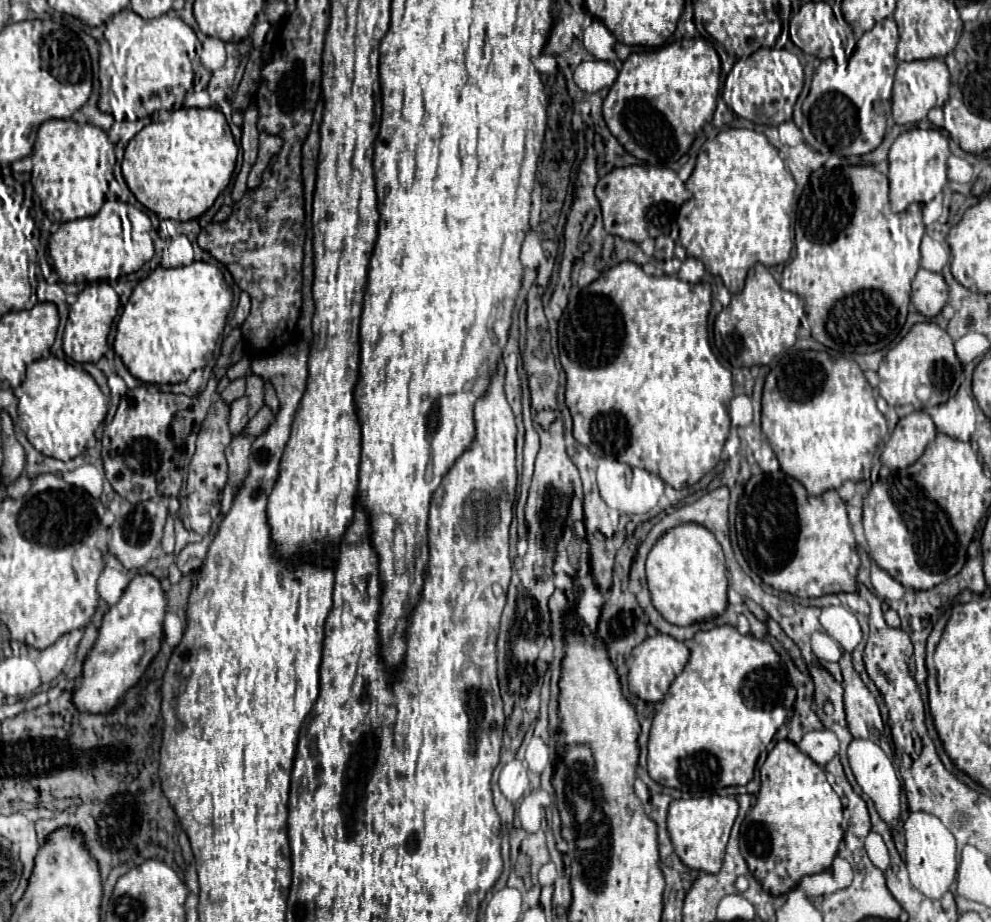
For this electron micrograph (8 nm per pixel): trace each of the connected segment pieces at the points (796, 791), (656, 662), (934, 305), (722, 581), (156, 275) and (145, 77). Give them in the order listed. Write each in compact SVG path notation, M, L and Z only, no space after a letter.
M780 740L772 748L764 766L760 768L760 778L762 786L758 792L758 802L740 826L740 852L752 876L762 884L762 888L766 888L766 892L770 892L770 896L778 898L792 892L798 886L798 880L804 876L824 872L832 864L844 837L844 807L840 796L826 780L826 772L806 754L802 754L790 740Z
M656 634L652 638L646 638L642 644L638 644L638 648L634 648L632 656L628 658L628 684L630 684L630 692L636 694L638 698L646 700L646 702L658 702L664 698L664 694L668 692L672 680L682 672L682 668L686 666L690 658L690 650L684 642L666 636L666 634Z
M920 268L916 278L912 280L910 300L916 306L916 310L920 314L924 314L926 318L940 314L940 310L948 302L948 286L946 286L942 274Z
M680 524L668 530L650 550L646 560L648 588L656 610L676 626L690 626L726 612L726 562L714 534L700 524Z
M192 262L180 268L162 268L158 266L148 278L144 278L132 292L124 312L120 316L114 352L122 358L128 372L146 384L178 384L196 370L204 368L216 350L216 342L222 336L228 312L232 306L232 290L224 280L220 268L208 262Z
M130 8L118 12L106 24L104 40L100 42L100 100L104 104L98 100L98 108L113 115L113 106L118 106L114 112L116 121L136 121L162 108L182 108L186 92L194 86L194 68L201 65L196 53L200 46L194 30L174 14L144 20Z

